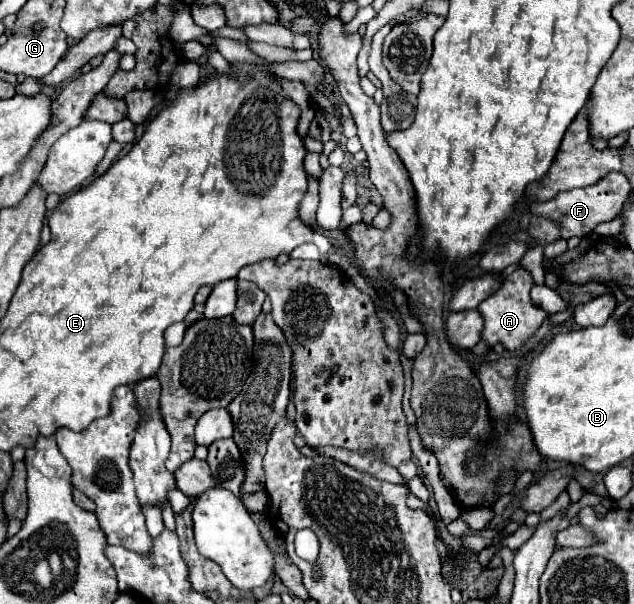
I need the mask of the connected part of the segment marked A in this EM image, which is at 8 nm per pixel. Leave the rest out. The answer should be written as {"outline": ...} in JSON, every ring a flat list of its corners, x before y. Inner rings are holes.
{"outline":[[523,267,515,269,511,275,505,277,503,281,503,287,491,295,489,299,485,299,477,309,479,313,483,315,483,321,485,321,485,327,483,327,483,339,489,343,489,345,495,345,495,343,503,343,507,349,519,349,531,335,533,331,547,319,547,311,539,305,533,303,529,291,533,289,535,281,531,277,531,273]]}

